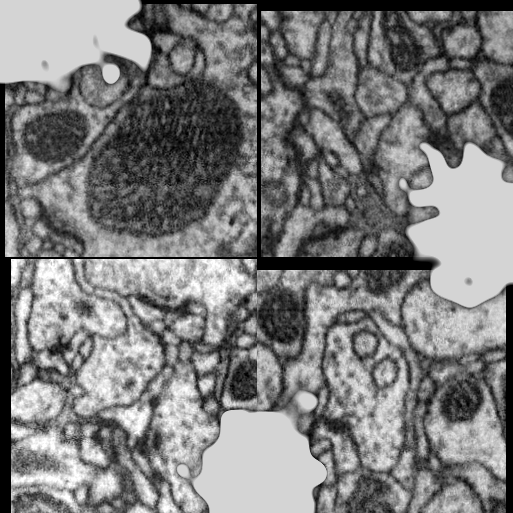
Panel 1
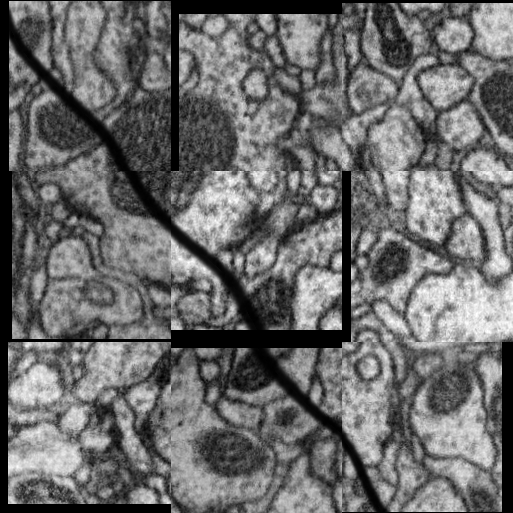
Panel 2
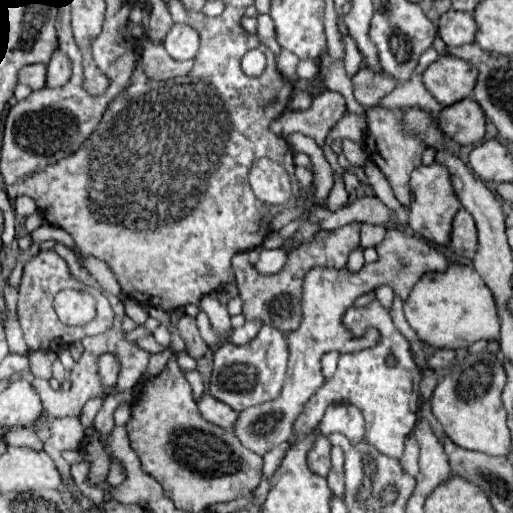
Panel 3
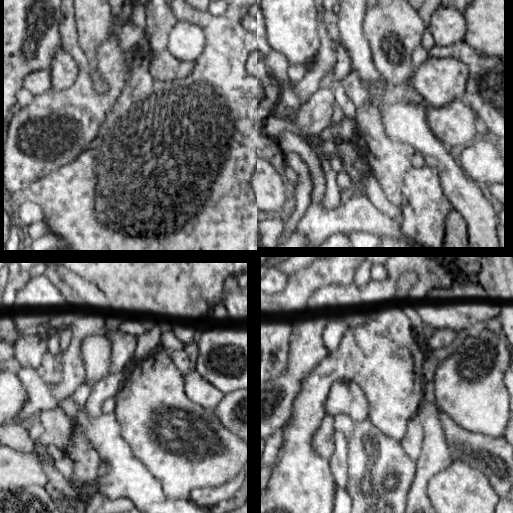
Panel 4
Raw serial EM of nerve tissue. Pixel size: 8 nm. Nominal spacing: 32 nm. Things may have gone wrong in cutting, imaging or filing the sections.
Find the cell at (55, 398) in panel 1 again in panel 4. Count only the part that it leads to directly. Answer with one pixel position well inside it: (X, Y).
(4, 397)

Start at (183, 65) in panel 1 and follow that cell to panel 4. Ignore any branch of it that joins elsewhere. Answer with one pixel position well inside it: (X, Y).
(187, 41)

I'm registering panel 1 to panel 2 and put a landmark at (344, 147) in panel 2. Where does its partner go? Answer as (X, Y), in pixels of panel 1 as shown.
(354, 150)

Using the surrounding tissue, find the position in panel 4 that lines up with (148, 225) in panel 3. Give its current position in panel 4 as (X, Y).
(152, 233)

